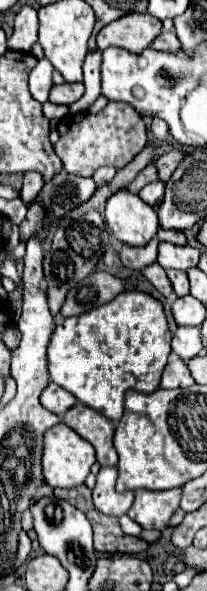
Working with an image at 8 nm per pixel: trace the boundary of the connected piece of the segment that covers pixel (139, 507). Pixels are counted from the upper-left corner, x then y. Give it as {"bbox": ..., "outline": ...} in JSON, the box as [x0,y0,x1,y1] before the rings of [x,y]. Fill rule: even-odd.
{"bbox":[127,487,181,531],"outline":[[[181,487],[169,491],[135,491],[133,507],[127,515],[137,521],[143,529],[159,529],[163,531],[171,519],[171,515],[179,509]]]}

